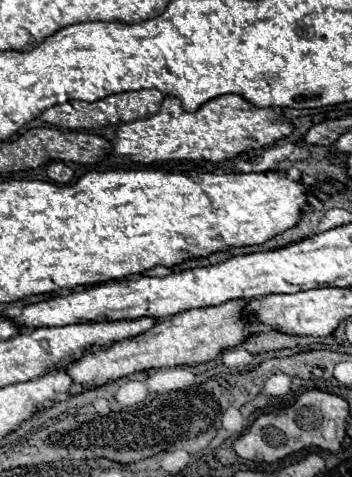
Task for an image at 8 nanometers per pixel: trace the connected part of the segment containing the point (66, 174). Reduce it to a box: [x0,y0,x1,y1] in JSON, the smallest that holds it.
[46,161,74,183]

